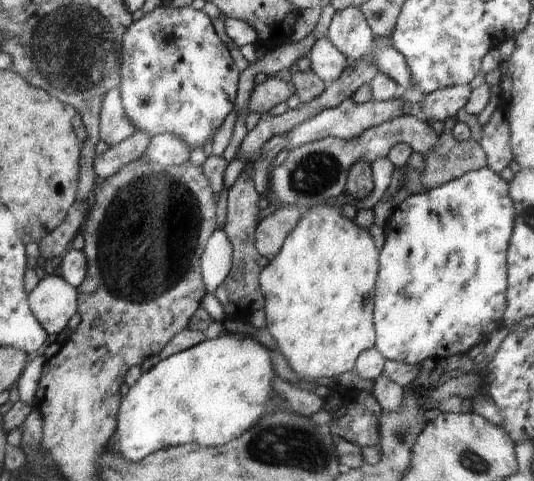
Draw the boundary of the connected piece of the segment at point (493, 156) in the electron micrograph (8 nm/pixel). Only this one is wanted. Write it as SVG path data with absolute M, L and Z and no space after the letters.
M497 108L481 128L479 143L487 153L487 167L500 173L514 160L511 149L511 123Z

